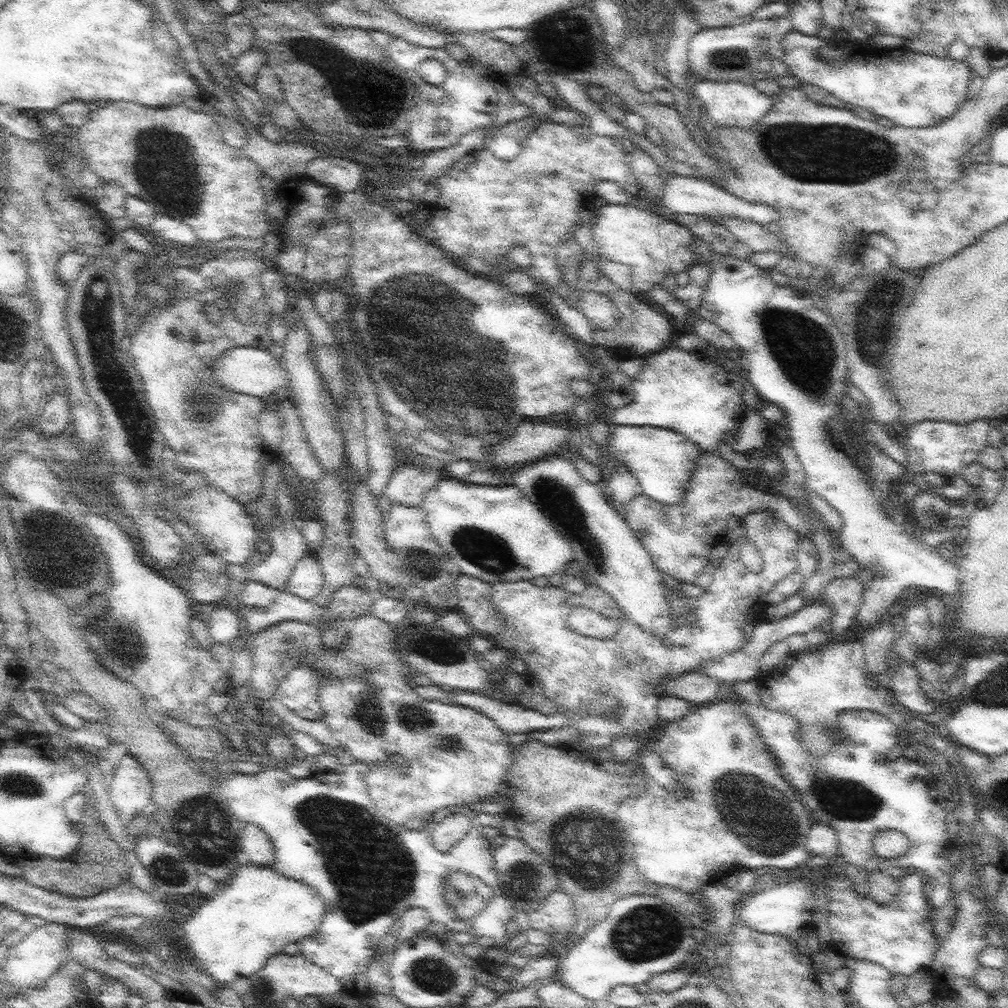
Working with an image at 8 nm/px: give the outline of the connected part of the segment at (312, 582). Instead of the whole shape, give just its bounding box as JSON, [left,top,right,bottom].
[287,553,323,600]

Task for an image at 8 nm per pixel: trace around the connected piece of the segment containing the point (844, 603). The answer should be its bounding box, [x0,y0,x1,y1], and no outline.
[822,577,865,636]

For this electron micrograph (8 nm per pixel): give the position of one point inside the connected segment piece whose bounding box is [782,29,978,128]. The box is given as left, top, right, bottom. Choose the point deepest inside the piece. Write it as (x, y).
(914, 90)

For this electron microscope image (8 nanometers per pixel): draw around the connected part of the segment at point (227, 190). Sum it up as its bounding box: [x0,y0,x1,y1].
[75,101,271,244]

